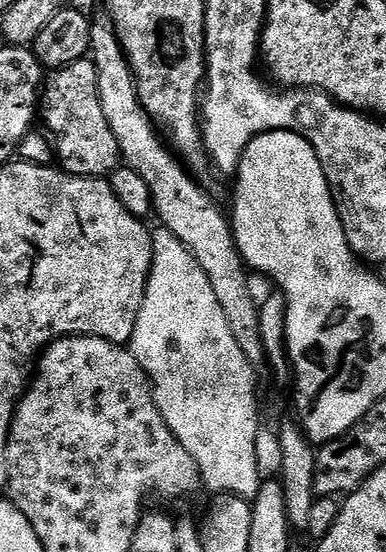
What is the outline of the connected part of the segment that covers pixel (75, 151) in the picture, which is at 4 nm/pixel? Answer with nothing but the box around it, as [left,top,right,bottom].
[39,58,122,177]

